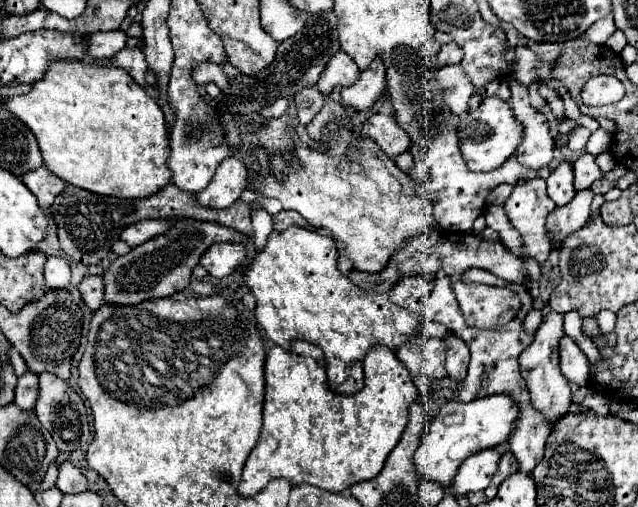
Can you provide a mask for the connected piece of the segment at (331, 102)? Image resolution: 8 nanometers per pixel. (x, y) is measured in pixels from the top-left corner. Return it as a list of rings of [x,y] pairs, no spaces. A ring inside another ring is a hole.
[[[335,88],[331,96],[325,98],[325,104],[323,104],[323,110],[315,116],[315,120],[307,126],[307,132],[311,136],[311,140],[319,142],[321,140],[321,130],[333,122],[333,120],[339,120],[339,118],[347,118],[349,110],[343,108],[341,104],[341,88]]]

